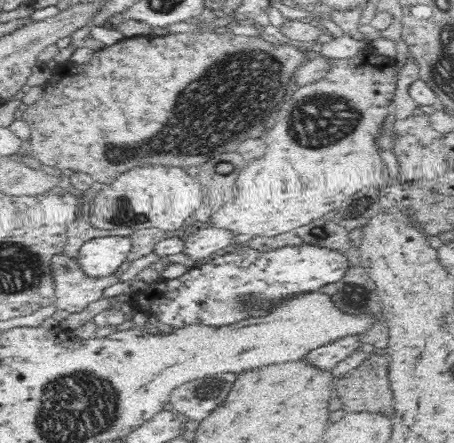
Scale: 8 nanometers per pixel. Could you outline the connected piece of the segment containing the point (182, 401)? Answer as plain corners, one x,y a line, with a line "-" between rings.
179,387
179,391
175,391
175,395
170,395
170,403
173,404
174,412
184,420
191,419
197,422
203,421
217,405
221,404
221,401
223,399
219,399
219,403
217,403
213,399
197,398
185,387

